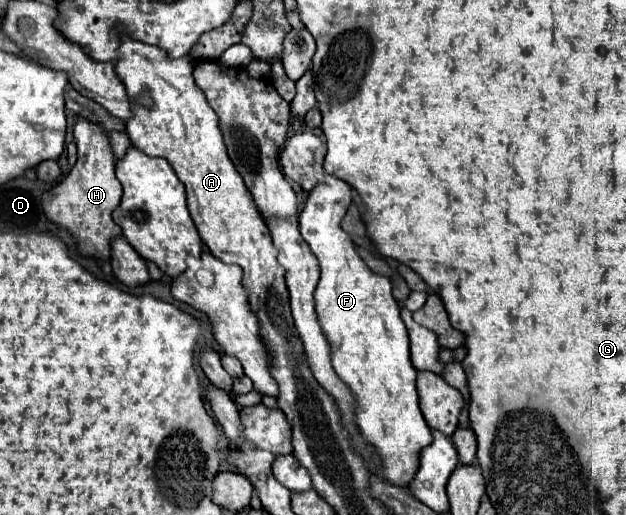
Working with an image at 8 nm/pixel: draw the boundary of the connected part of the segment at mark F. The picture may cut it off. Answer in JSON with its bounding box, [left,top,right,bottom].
[299,173,431,485]

